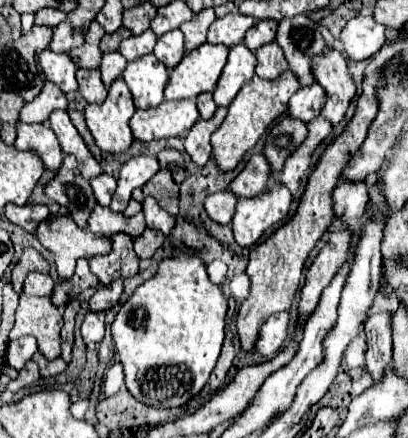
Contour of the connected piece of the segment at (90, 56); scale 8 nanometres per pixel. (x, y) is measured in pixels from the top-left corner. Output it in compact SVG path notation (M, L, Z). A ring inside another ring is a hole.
M94 20L90 24L90 30L86 34L86 42L84 46L76 48L70 52L70 58L72 62L78 66L78 68L84 68L84 70L92 70L92 68L98 68L100 66L100 60L102 60L102 52L100 52L100 40L106 32L102 30L102 26L98 26L98 22Z

